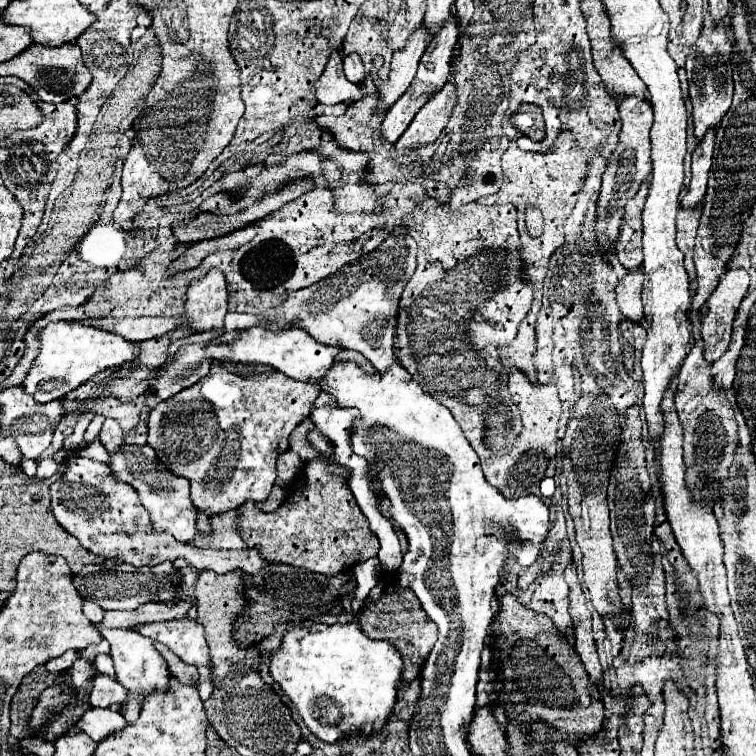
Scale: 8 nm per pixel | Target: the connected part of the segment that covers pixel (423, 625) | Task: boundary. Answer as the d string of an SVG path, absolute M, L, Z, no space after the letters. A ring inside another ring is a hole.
M380 573L380 581L384 581L384 593L380 601L366 603L360 613L360 627L364 627L364 633L372 639L388 639L396 649L400 649L400 655L404 659L404 681L412 683L418 679L422 663L428 659L436 639L438 639L438 627L434 621L424 615L424 609L420 607L420 601L410 589L402 589L396 583L396 577L392 573Z

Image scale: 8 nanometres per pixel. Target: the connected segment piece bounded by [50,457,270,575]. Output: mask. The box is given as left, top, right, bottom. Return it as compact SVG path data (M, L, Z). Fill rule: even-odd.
M74 457L62 477L50 485L50 503L56 521L74 535L84 549L96 553L104 559L118 559L120 563L130 563L136 567L142 565L158 565L166 559L186 559L198 571L212 569L216 573L228 573L234 569L242 569L248 575L262 573L268 569L270 561L266 561L258 551L244 549L244 551L226 551L226 549L198 549L186 543L172 539L172 535L152 535L150 533L150 515L142 507L140 499L136 497L134 487L124 483L116 483L110 477L108 465Z

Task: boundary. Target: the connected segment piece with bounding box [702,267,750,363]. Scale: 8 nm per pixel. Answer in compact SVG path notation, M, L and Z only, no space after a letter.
M730 267L720 279L716 291L710 295L708 303L704 305L702 339L704 339L704 357L708 357L708 363L720 359L722 353L728 349L732 321L736 317L740 301L748 291L748 281L750 277L744 269Z

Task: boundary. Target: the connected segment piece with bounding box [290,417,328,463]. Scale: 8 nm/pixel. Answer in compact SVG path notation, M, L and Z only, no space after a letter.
M306 417L290 435L290 451L294 451L296 455L300 455L302 461L310 463L314 459L320 459L320 461L326 461L328 457L324 457L316 447L312 447L308 435L310 431L314 431L314 423L310 417Z

